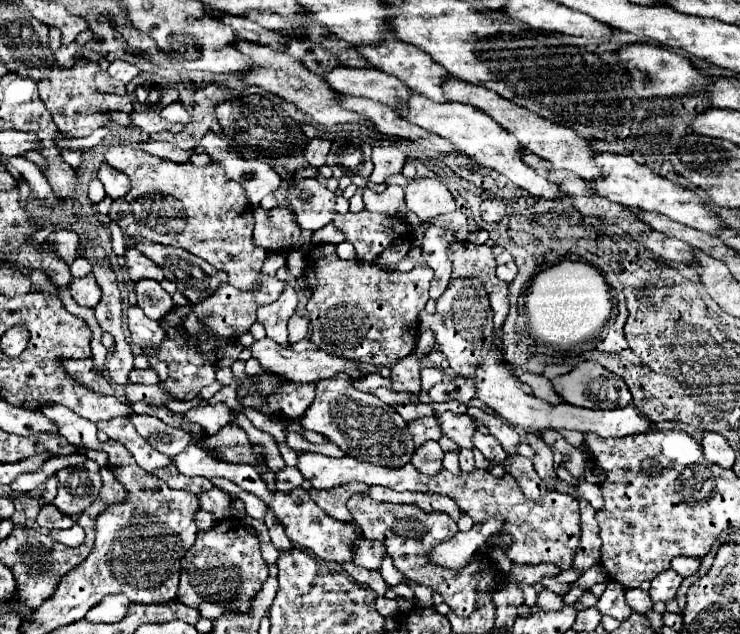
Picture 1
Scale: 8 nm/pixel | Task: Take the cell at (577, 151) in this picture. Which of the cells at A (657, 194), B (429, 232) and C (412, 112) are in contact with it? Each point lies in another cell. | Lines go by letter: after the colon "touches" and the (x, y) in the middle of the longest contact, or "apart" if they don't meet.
A: touches (597, 166)
B: apart
C: touches (492, 119)

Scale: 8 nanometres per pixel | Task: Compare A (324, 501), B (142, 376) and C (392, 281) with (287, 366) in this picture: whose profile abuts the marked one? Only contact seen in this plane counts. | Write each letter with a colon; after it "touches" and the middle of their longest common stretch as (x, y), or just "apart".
A: apart
B: apart
C: touches (335, 355)

